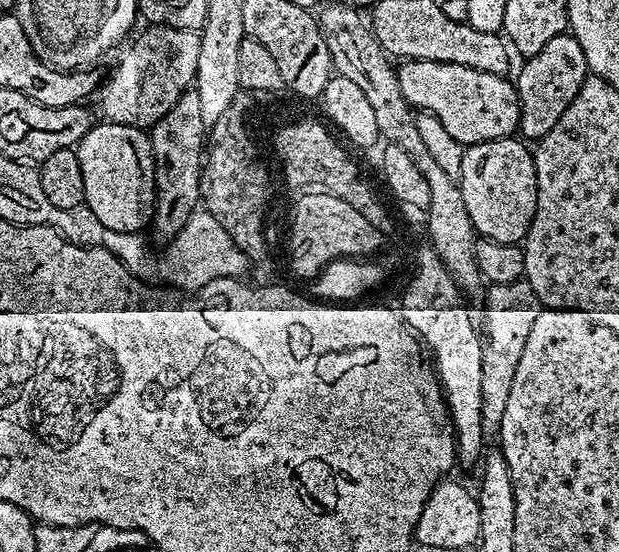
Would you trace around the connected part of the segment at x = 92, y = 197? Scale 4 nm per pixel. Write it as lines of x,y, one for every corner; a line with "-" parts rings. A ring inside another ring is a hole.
111,126
91,127
89,131
79,133
68,142
66,162
70,173
74,173
74,181
78,181
78,189
82,189
82,197
86,197
88,206
87,218
98,224
101,232
108,231
115,237
123,237
127,231
133,231
144,214
148,204
148,157
146,143
132,131
112,131

